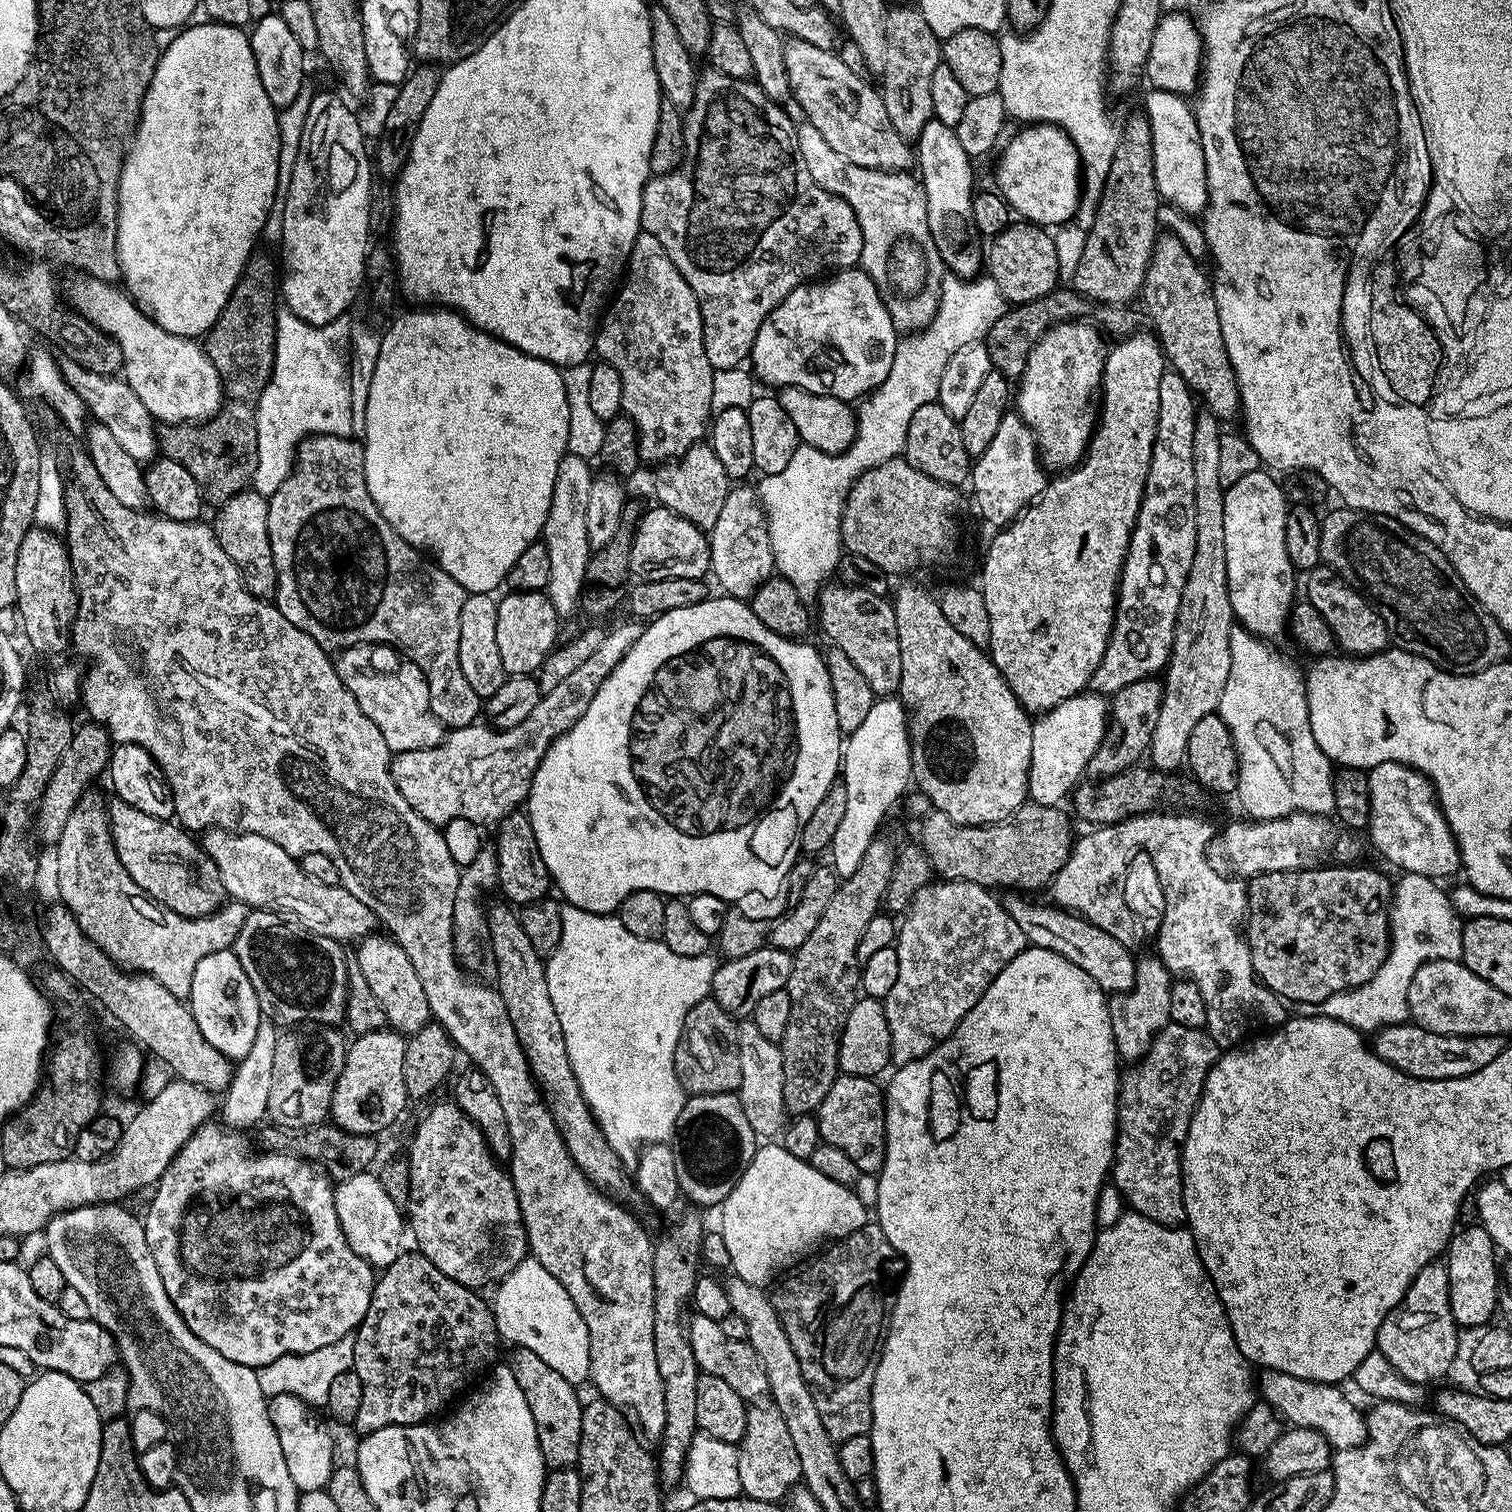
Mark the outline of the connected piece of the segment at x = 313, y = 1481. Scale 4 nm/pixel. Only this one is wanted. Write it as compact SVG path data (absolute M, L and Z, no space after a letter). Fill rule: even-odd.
M284 1393L268 1400L268 1413L270 1422L274 1422L274 1434L278 1434L282 1458L286 1458L286 1470L290 1470L296 1491L327 1489L330 1474L337 1467L338 1459L332 1449L332 1436L312 1417L313 1409L294 1394Z

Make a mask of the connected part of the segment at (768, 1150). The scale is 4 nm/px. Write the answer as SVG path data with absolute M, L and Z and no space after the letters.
M779 1143L765 1144L768 1144L765 1148L764 1145L757 1147L750 1166L746 1166L742 1178L724 1199L719 1209L718 1225L730 1252L731 1271L742 1278L742 1282L750 1282L759 1288L768 1286L768 1283L771 1285L801 1262L807 1261L821 1246L854 1234L854 1230L870 1220L870 1208L859 1200L858 1194L849 1185L830 1182L826 1174L818 1174L818 1170L814 1170L812 1163L794 1158L794 1154L787 1152Z

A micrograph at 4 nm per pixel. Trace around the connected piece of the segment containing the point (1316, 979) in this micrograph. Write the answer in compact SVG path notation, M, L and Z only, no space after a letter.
M1317 866L1314 868L1300 868L1297 872L1271 872L1261 876L1251 877L1247 881L1248 889L1248 910L1246 913L1246 939L1250 958L1252 959L1252 969L1256 972L1256 978L1264 987L1269 988L1272 993L1285 1002L1293 1005L1298 1002L1307 1004L1317 1004L1326 998L1330 998L1339 992L1347 992L1350 988L1357 988L1370 978L1382 966L1382 962L1388 953L1390 937L1388 934L1388 909L1392 903L1392 893L1394 891L1393 881L1388 881L1376 868L1328 868L1332 866Z

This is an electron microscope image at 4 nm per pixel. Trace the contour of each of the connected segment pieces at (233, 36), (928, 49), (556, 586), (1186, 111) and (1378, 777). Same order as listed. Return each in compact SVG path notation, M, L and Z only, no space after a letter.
M193 23L177 31L176 36L161 51L154 78L140 107L140 118L124 157L120 185L116 191L116 261L120 263L120 280L123 287L136 301L136 305L154 323L162 326L162 330L193 338L203 337L212 329L230 294L236 289L236 283L244 273L246 262L257 251L263 224L266 222L270 202L273 201L274 190L277 188L279 152L279 128L276 121L278 108L270 102L270 98L266 98L266 90L262 90L262 78L258 78L258 66L254 62L249 33L225 24L203 23Z
M911 3L889 7L886 14L886 66L882 73L884 88L882 95L886 114L900 137L909 142L920 139L922 130L934 119L932 107L934 97L930 95L930 86L934 82L934 70L942 62L941 37L930 30L926 18L922 18L920 9Z
M565 454L558 466L558 478L554 478L554 494L550 498L550 510L544 523L542 542L550 550L550 582L546 595L561 618L568 618L572 611L577 611L581 603L581 593L585 589L585 576L590 557L586 534L586 504L589 501L590 486L594 477L593 465L587 460L571 454Z
M1152 88L1144 96L1142 111L1150 122L1150 138L1154 154L1154 182L1161 201L1185 214L1203 213L1208 207L1208 158L1202 150L1196 113L1191 103L1170 90Z
M1382 762L1367 769L1370 786L1370 818L1366 835L1372 844L1392 864L1397 864L1404 872L1413 872L1413 877L1427 878L1432 882L1443 881L1443 876L1452 876L1461 871L1460 847L1456 845L1454 834L1436 802L1436 792L1432 789L1431 780L1417 770L1398 762Z

